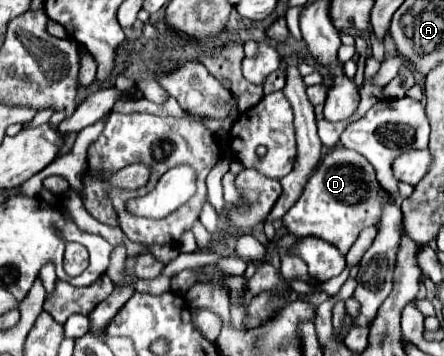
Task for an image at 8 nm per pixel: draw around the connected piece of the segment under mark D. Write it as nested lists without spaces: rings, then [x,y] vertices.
[[[336,147],[320,161],[312,177],[308,179],[304,193],[294,203],[294,207],[282,217],[288,231],[296,235],[312,235],[326,239],[340,249],[342,255],[350,251],[360,231],[366,227],[376,227],[382,219],[384,205],[392,205],[396,199],[382,193],[376,179],[374,167],[358,151]]]

